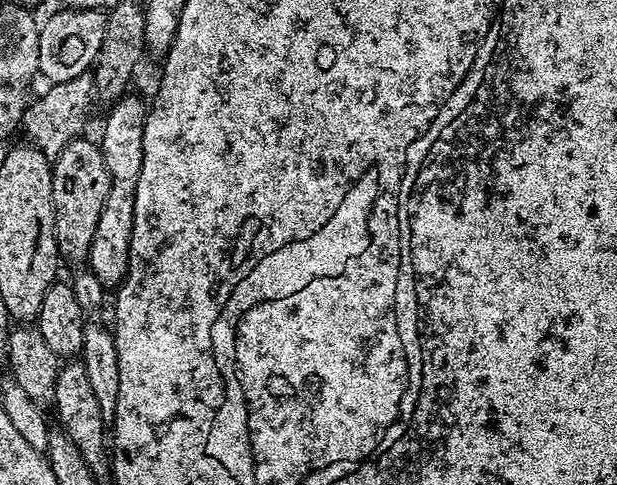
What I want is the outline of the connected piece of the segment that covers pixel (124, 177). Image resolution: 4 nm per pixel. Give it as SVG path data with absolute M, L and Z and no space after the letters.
M122 96L108 107L109 115L105 118L105 127L101 130L99 145L103 152L103 160L109 173L109 191L103 204L103 212L99 212L99 224L95 224L95 236L91 240L91 248L87 259L87 269L103 284L106 291L116 291L123 284L129 271L129 253L131 252L131 232L135 224L135 192L139 188L139 172L143 172L143 128L147 113L146 103L137 98Z

